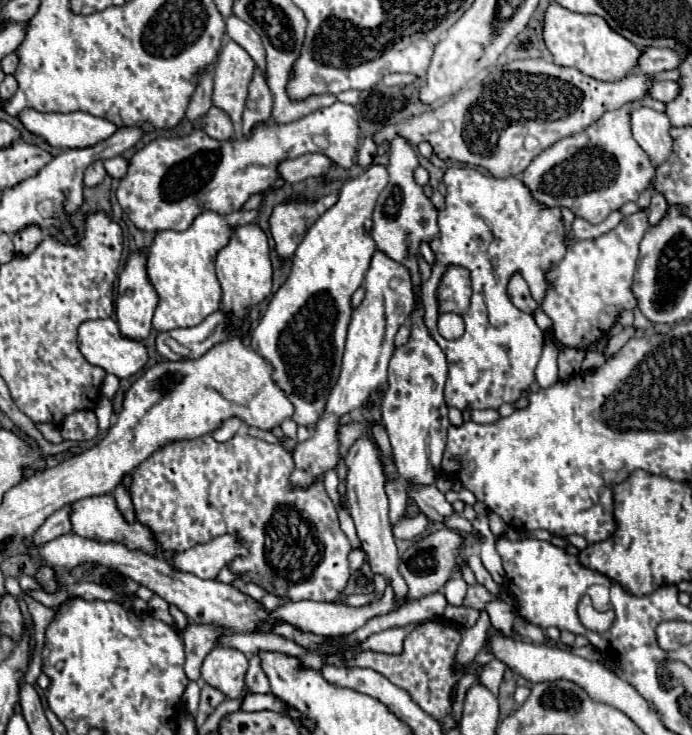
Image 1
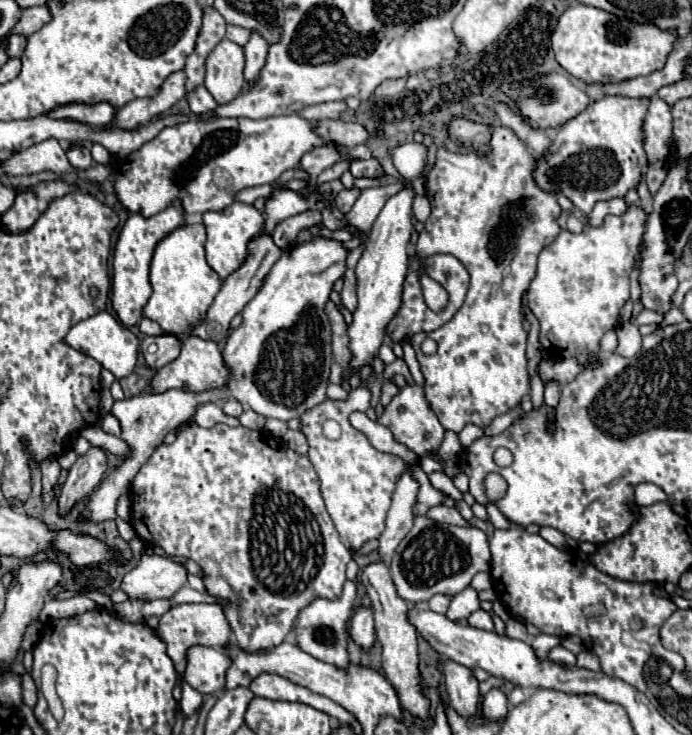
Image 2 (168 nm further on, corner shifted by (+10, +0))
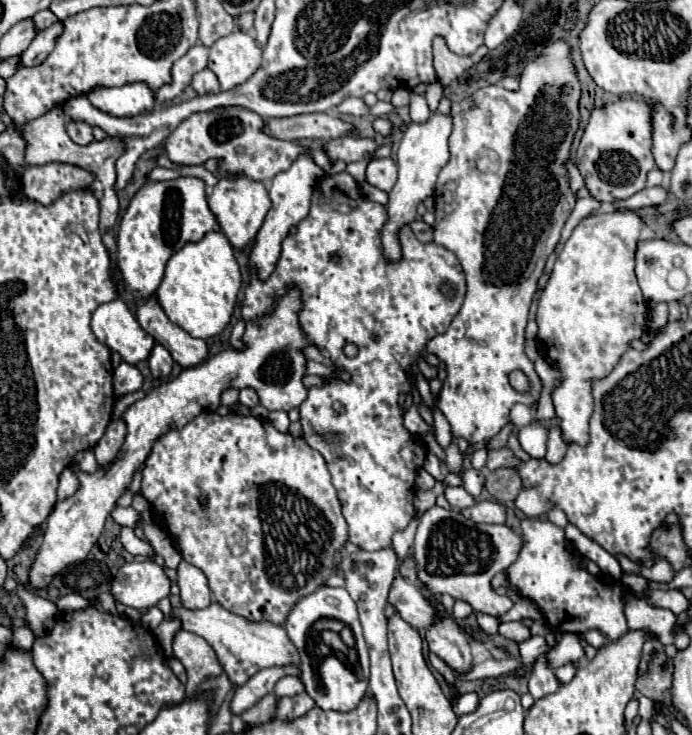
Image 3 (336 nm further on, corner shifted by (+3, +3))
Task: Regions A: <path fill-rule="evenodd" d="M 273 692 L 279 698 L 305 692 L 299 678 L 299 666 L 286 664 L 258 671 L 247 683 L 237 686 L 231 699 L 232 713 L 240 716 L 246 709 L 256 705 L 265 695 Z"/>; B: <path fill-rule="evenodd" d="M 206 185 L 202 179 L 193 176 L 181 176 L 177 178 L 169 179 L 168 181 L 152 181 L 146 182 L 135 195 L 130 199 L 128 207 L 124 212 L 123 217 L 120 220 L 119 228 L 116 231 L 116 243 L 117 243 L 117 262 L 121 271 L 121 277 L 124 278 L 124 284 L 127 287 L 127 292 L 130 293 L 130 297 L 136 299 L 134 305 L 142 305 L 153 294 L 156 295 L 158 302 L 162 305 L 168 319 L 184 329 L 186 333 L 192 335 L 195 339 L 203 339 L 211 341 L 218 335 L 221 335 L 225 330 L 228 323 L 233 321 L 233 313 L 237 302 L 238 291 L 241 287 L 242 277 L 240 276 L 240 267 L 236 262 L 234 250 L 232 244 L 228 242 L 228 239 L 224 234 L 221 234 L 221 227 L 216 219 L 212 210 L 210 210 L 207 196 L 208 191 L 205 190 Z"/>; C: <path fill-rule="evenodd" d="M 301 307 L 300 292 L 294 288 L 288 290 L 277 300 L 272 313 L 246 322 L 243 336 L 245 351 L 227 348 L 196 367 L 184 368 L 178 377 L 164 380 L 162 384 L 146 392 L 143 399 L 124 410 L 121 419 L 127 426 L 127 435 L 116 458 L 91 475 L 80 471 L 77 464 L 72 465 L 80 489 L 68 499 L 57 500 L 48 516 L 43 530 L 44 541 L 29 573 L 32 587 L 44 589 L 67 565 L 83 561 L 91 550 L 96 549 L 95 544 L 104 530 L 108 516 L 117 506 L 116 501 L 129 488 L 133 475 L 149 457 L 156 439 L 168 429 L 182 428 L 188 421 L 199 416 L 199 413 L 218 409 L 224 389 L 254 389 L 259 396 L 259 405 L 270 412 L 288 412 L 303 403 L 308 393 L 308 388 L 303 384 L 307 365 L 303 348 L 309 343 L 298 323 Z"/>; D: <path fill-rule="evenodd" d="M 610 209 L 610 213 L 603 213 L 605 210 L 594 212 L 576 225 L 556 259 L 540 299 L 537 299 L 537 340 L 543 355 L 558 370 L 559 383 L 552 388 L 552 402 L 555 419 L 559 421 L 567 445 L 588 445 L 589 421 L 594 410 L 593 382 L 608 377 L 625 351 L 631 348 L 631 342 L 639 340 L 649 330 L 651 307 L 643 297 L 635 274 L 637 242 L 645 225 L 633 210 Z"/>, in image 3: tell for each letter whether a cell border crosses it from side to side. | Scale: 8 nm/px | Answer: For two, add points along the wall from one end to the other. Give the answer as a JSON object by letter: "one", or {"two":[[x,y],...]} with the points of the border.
{"A":{"two":[[298,677],[293,675],[284,676],[273,687],[273,691]]},"B":{"two":[[220,232],[207,232],[199,240],[189,241],[177,250],[164,265],[155,293]]},"C":"one","D":"one"}

